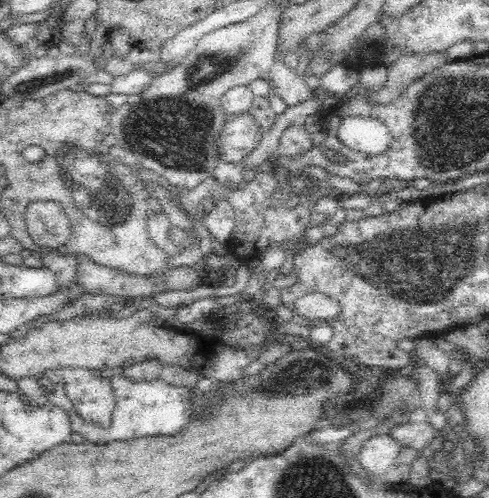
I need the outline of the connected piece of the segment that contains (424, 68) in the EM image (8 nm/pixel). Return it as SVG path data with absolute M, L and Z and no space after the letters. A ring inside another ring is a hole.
M445 50L442 52L430 52L430 54L406 54L399 57L393 63L387 65L388 76L384 86L375 93L369 93L372 103L386 105L399 98L400 92L426 72L440 68L444 63Z

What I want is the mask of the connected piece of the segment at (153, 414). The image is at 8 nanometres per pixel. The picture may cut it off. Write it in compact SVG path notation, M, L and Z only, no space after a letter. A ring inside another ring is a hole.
M120 374L109 379L117 400L108 427L84 420L68 400L62 383L53 383L52 390L44 390L47 402L67 412L72 432L81 434L86 443L106 444L118 440L140 438L140 436L176 436L190 422L188 404L190 404L192 390L189 388L168 384L160 377L151 381L134 381Z

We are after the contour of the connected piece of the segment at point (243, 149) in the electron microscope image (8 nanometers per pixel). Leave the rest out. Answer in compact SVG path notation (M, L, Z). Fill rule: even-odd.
M248 114L226 116L224 129L217 139L217 150L222 162L244 162L263 139L263 129Z

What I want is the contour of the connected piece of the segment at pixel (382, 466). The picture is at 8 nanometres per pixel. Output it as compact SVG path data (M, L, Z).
M389 433L378 434L362 443L355 458L364 470L382 479L386 470L394 464L395 458L401 453L401 448L401 444L398 444Z

